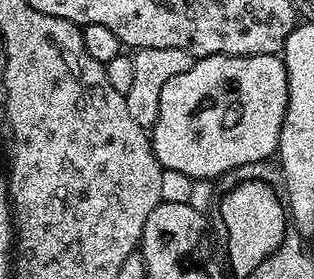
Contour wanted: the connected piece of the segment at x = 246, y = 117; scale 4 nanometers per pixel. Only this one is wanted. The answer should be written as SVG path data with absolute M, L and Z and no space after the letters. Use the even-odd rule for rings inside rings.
M277 54L254 55L253 57L227 57L226 55L214 55L193 60L190 71L182 71L182 75L174 75L166 87L162 87L162 99L158 103L158 119L152 125L150 136L152 138L152 150L165 170L173 169L189 179L219 179L231 169L237 169L250 163L267 161L280 148L280 132L284 116L288 110L288 76L283 60Z

